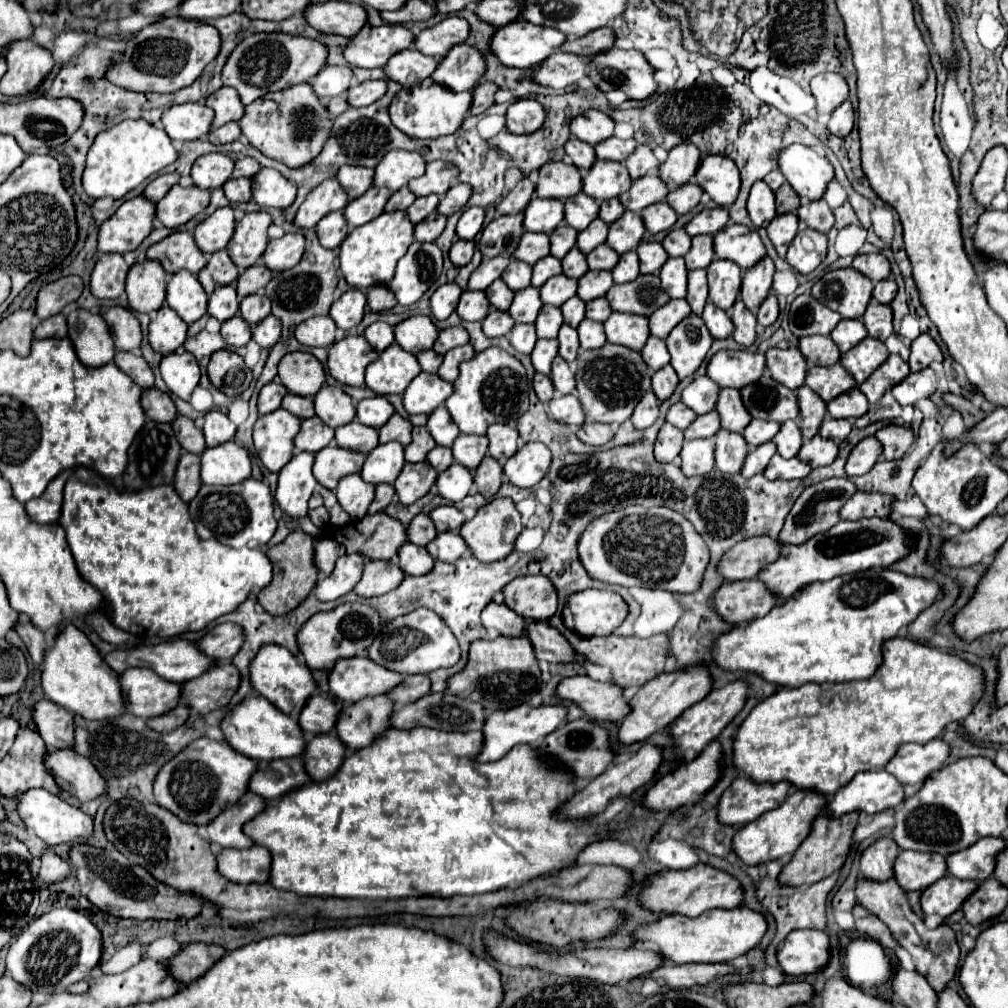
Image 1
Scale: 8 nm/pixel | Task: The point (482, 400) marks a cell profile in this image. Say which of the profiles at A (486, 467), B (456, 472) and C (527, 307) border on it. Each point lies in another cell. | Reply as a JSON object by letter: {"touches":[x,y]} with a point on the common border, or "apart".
{"A":"apart","B":"apart","C":"apart"}

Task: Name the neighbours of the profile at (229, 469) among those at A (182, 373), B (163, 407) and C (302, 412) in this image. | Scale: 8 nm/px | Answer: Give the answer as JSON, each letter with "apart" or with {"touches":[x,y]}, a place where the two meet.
{"A":"apart","B":"apart","C":"apart"}

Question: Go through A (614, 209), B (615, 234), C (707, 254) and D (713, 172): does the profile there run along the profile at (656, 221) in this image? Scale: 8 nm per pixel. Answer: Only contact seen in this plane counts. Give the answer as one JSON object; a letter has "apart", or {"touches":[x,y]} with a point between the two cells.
{"A":"apart","B":{"touches":[643,222]},"C":"apart","D":"apart"}

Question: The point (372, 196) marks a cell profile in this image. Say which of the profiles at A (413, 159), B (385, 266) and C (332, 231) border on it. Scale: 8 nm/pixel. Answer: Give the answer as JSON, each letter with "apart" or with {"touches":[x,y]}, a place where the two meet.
{"A":{"touches":[383,187]},"B":{"touches":[368,221]},"C":{"touches":[345,220]}}

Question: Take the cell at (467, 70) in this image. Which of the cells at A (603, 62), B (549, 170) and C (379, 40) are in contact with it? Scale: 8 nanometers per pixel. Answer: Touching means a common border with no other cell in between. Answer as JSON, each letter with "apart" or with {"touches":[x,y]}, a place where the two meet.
{"A":"apart","B":"apart","C":"apart"}

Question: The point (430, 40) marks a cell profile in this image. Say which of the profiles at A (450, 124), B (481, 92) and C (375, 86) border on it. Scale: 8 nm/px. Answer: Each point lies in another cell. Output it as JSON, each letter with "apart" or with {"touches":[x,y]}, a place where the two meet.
{"A":"apart","B":"apart","C":"apart"}

